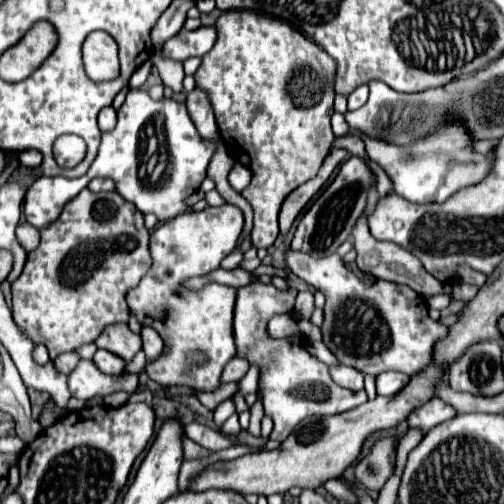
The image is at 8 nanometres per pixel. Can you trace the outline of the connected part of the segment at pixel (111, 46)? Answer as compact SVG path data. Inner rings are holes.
M93 31L83 43L83 65L91 81L109 81L119 77L117 43L105 31Z

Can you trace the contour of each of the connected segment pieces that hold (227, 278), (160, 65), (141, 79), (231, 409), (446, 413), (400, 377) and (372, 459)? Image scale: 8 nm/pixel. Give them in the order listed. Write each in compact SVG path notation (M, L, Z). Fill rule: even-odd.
M217 269L215 271L217 275L217 281L223 283L223 285L231 285L231 287L243 287L243 285L249 285L253 281L257 281L257 277L245 269L233 269L233 271L227 271L227 269Z
M159 53L153 55L153 63L159 69L159 75L161 75L161 79L163 79L165 85L169 85L171 89L173 87L183 87L183 77L185 77L183 63L173 61L173 59L165 59Z
M147 61L147 63L143 63L133 75L131 75L131 79L129 79L129 87L131 89L135 89L135 87L141 87L145 81L147 81L147 77L149 77L149 73L151 73L151 67L153 67L153 63L151 61Z
M233 399L223 401L223 403L217 405L217 409L215 409L215 423L221 427L223 421L225 421L227 417L231 417L233 413L235 413L235 403L233 403Z
M435 397L429 403L425 403L423 407L415 409L409 417L407 423L411 429L421 429L423 433L429 433L433 427L437 427L439 423L445 423L449 419L453 419L457 415L457 411L445 403L443 399Z
M385 371L377 377L377 395L397 395L405 385L409 383L409 377L397 371Z
M379 439L367 457L361 457L355 469L355 481L369 491L379 491L393 473L395 439Z

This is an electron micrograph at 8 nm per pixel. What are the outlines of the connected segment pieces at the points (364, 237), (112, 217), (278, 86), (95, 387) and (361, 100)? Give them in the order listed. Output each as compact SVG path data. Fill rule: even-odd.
M365 215L357 221L357 225L353 229L353 241L355 241L355 249L357 249L357 265L363 273L373 275L375 279L385 279L391 283L409 285L413 291L417 291L425 299L439 295L439 293L445 293L449 299L455 299L453 297L453 285L451 283L439 283L435 277L431 277L431 273L427 273L425 267L419 263L419 259L415 255L411 255L407 249L403 249L395 243L389 243L389 241L377 241L375 237L371 237Z
M83 189L65 205L59 223L55 221L39 229L39 233L39 247L27 255L23 273L11 285L11 311L21 331L35 343L43 343L49 349L51 359L55 359L61 353L95 343L107 325L129 321L127 291L137 287L143 275L147 275L151 269L151 251L149 239L137 239L139 233L135 227L135 205L127 203L117 191L91 193L89 189Z
M251 11L223 13L215 23L215 31L217 41L203 57L203 63L195 73L195 81L197 89L203 89L209 97L209 103L213 105L219 135L227 147L227 153L251 169L251 183L241 191L241 195L249 201L255 213L251 241L257 249L267 249L279 237L277 215L283 199L295 187L317 175L335 139L331 131L335 63L319 45L291 29L287 23L269 17L263 19Z
M79 361L79 365L69 373L69 391L81 401L95 395L109 395L113 391L135 391L137 383L137 375L103 375L93 361Z
M361 85L361 87L357 87L351 95L349 95L349 111L355 111L355 109L359 109L361 105L365 105L365 101L367 101L367 95L369 95L369 89L367 89L367 85Z

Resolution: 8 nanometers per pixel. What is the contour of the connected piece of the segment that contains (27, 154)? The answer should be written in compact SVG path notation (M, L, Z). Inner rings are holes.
M35 149L23 151L23 153L19 153L19 163L25 167L39 167L41 165L41 153Z

